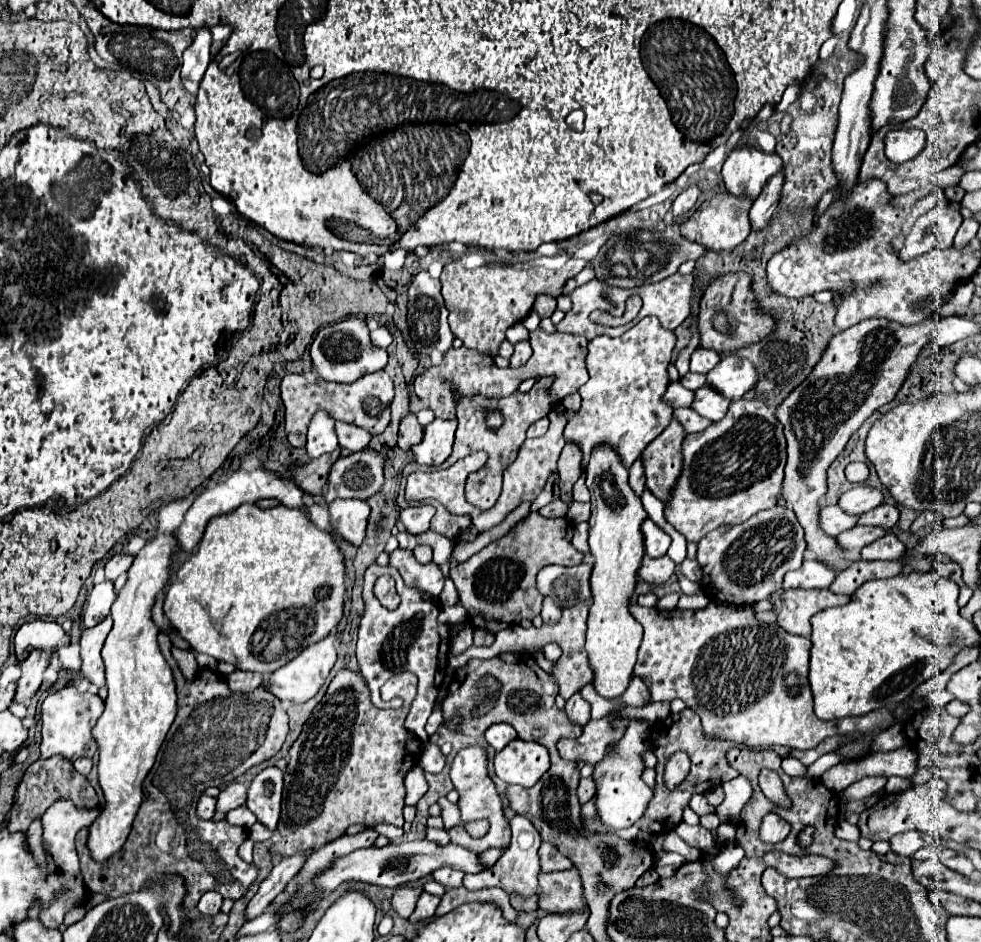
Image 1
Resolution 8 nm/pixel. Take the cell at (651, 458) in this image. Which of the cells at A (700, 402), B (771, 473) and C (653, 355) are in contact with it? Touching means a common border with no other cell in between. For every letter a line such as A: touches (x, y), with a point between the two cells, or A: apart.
A: apart
B: touches (678, 470)
C: touches (655, 438)

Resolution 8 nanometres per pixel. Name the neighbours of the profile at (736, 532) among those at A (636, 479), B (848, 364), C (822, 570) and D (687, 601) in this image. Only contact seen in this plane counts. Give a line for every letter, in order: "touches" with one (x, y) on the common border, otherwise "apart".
A: apart
B: touches (798, 521)
C: touches (786, 572)
D: touches (706, 594)

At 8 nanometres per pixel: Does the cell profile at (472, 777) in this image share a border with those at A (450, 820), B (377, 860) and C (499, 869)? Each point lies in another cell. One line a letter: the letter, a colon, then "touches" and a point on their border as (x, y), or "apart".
A: touches (460, 817)
B: touches (464, 847)
C: touches (510, 836)

